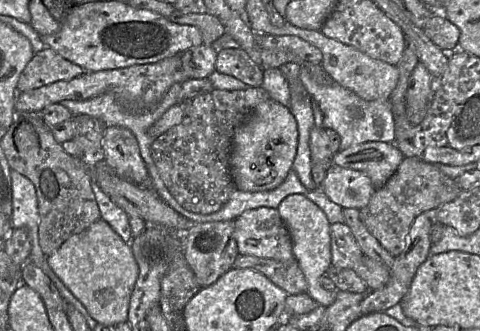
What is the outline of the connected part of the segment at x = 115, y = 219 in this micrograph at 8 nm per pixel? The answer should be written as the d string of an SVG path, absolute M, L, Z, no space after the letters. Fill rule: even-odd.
M91 180L91 187L95 194L101 218L113 228L123 241L131 242L133 236L128 214L114 203L93 180Z

